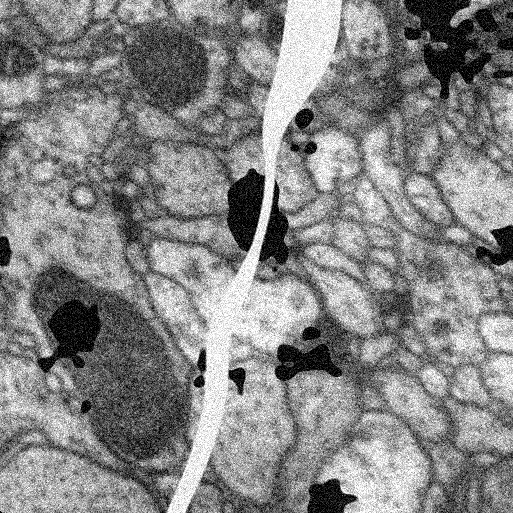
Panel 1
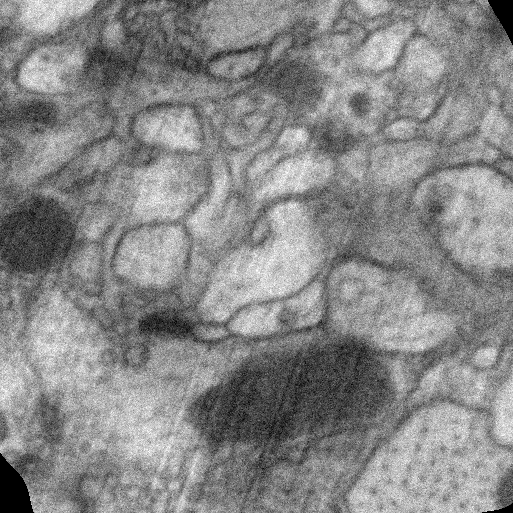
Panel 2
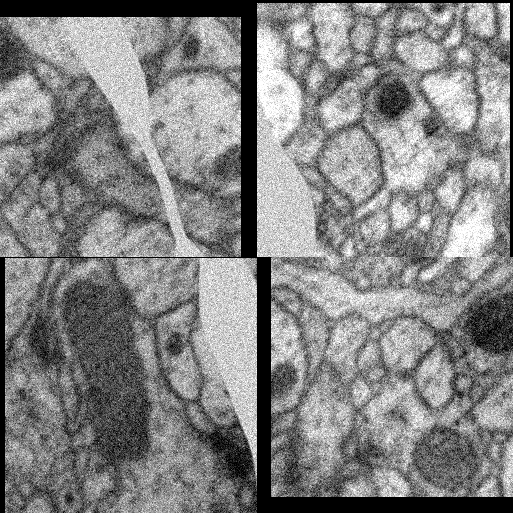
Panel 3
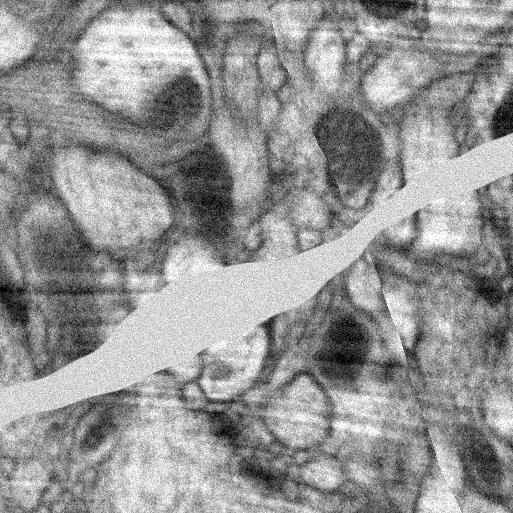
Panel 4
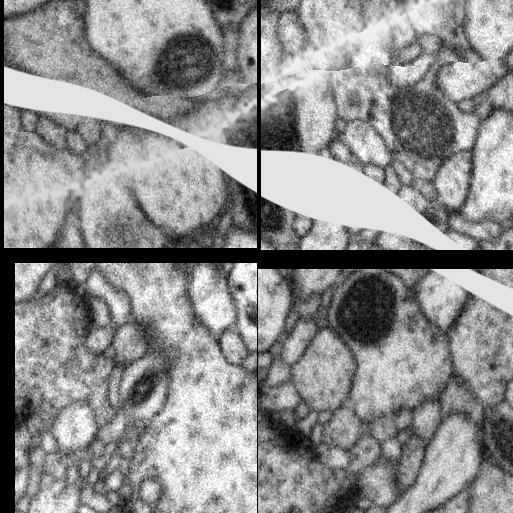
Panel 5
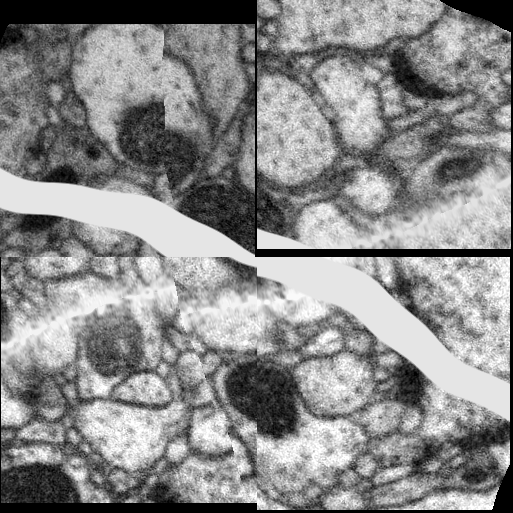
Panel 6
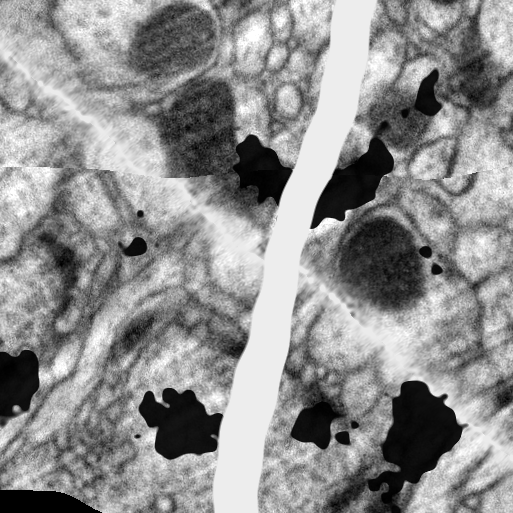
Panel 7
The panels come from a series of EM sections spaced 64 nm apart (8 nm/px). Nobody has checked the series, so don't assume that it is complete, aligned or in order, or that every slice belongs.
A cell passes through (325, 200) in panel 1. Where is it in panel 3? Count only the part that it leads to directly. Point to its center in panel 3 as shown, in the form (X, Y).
(342, 110)

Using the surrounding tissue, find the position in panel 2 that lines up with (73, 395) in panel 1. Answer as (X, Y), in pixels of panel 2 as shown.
(314, 441)

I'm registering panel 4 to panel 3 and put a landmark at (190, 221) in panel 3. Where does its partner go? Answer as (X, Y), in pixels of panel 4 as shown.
(144, 156)

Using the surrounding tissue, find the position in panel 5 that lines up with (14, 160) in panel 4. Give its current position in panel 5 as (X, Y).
(64, 145)

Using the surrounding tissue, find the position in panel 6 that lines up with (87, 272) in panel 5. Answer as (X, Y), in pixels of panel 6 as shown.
(384, 71)

